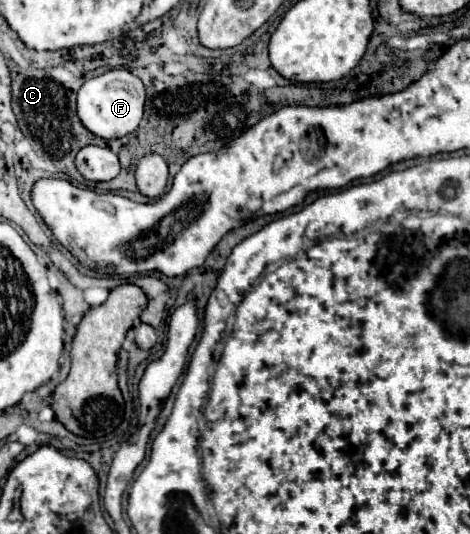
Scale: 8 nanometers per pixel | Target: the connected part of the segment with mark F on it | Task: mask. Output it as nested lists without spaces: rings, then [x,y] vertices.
[[[112,69],[112,71],[106,71],[104,75],[98,75],[86,81],[80,87],[78,117],[90,133],[110,141],[110,139],[118,139],[132,133],[140,125],[144,101],[146,101],[144,83],[126,69]]]

